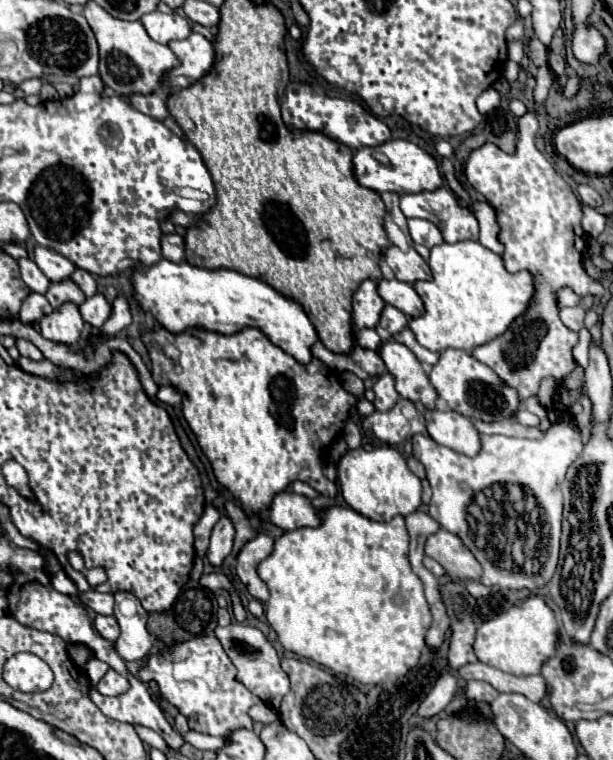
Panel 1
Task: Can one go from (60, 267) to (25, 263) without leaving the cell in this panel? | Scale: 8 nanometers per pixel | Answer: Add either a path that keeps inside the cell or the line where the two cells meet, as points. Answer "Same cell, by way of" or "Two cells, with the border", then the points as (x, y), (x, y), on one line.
Two cells, with the border (32, 258), (51, 283)

